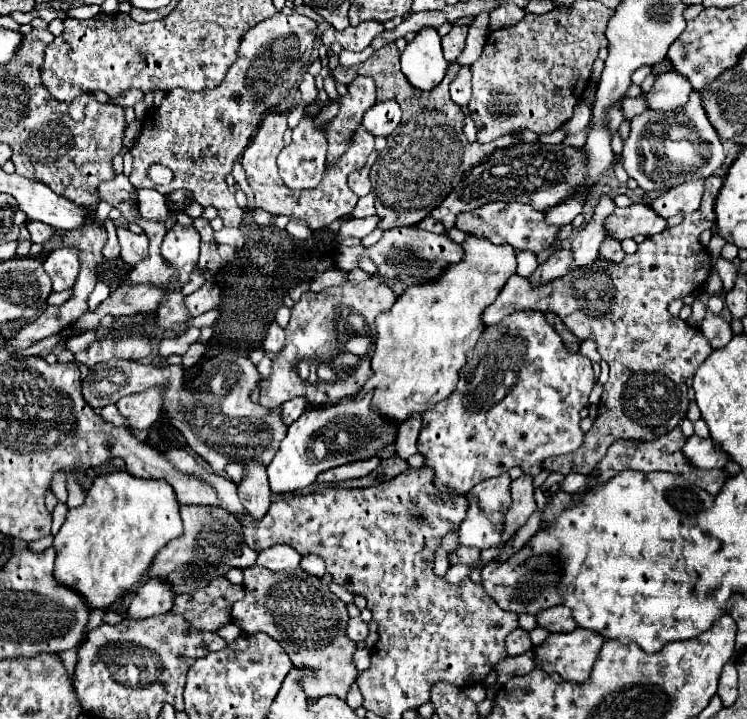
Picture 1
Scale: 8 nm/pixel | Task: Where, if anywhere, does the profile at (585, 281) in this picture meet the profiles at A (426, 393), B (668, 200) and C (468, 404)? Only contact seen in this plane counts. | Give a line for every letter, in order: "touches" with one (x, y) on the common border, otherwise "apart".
A: touches (494, 300)
B: touches (700, 200)
C: touches (513, 313)

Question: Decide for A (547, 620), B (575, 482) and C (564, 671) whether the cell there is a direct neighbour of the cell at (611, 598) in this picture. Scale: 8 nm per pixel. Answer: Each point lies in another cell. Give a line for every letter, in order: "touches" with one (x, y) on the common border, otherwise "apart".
A: touches (570, 614)
B: touches (580, 492)
C: touches (592, 632)

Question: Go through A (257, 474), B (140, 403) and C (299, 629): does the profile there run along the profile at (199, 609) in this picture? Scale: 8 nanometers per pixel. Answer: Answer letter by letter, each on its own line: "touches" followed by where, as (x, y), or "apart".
A: apart
B: apart
C: touches (236, 601)

